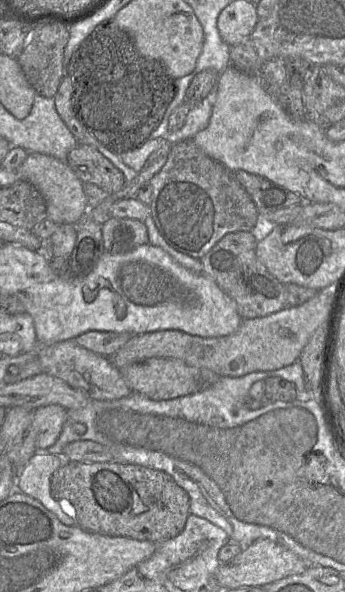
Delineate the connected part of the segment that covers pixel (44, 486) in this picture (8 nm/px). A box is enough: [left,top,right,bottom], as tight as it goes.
[16,452,78,526]

